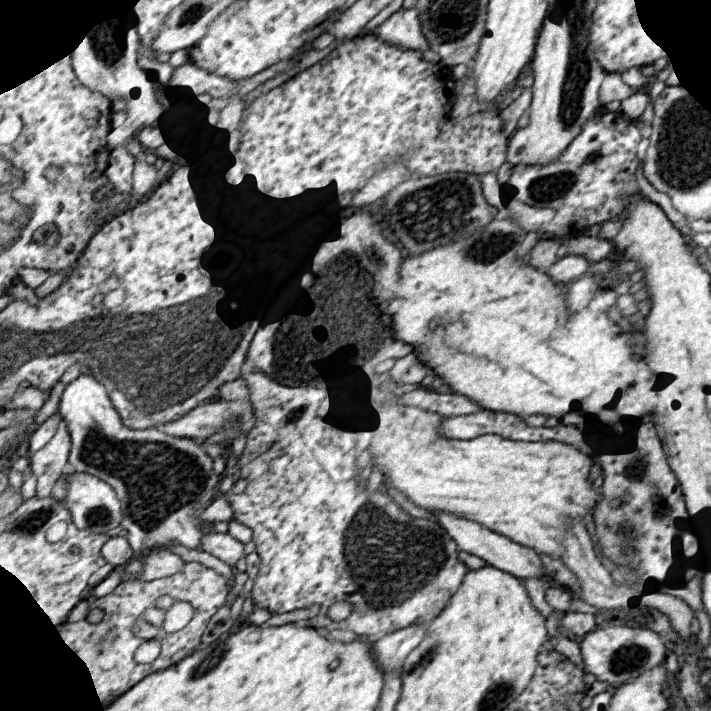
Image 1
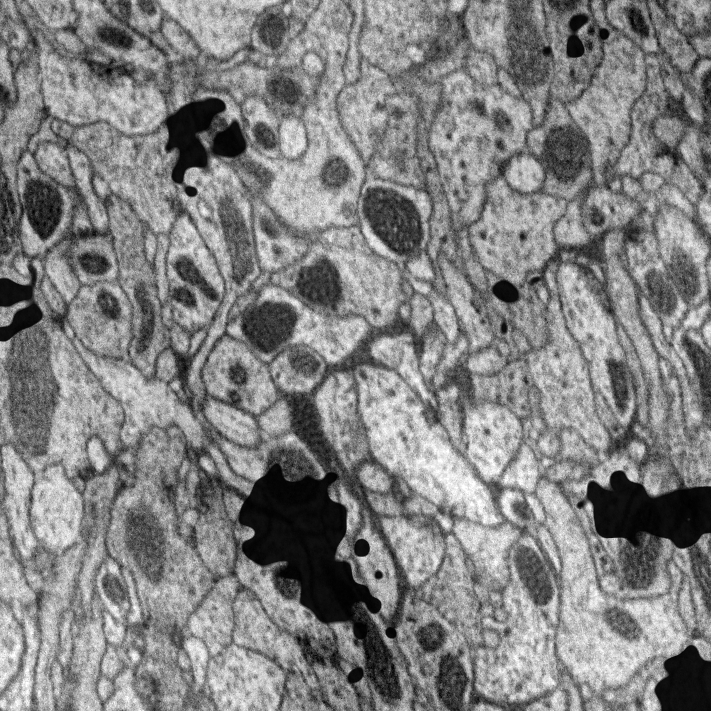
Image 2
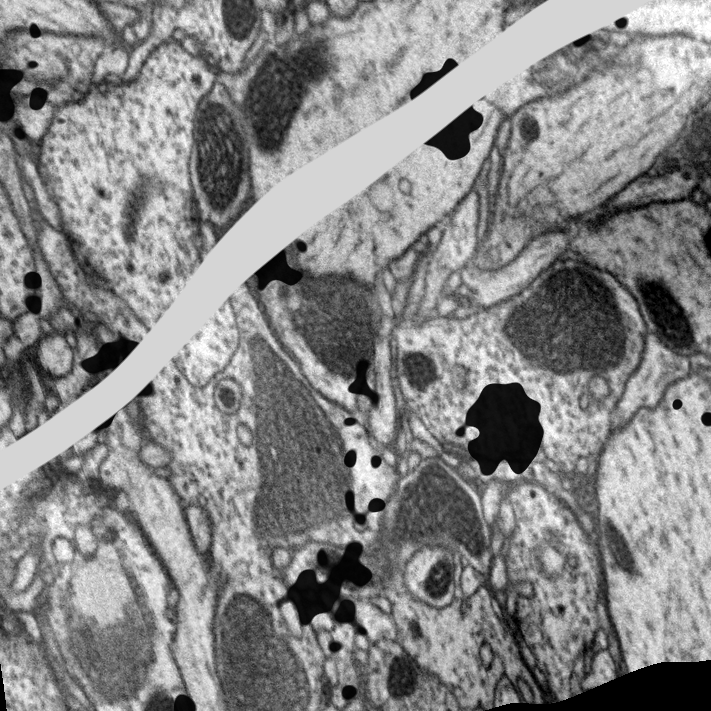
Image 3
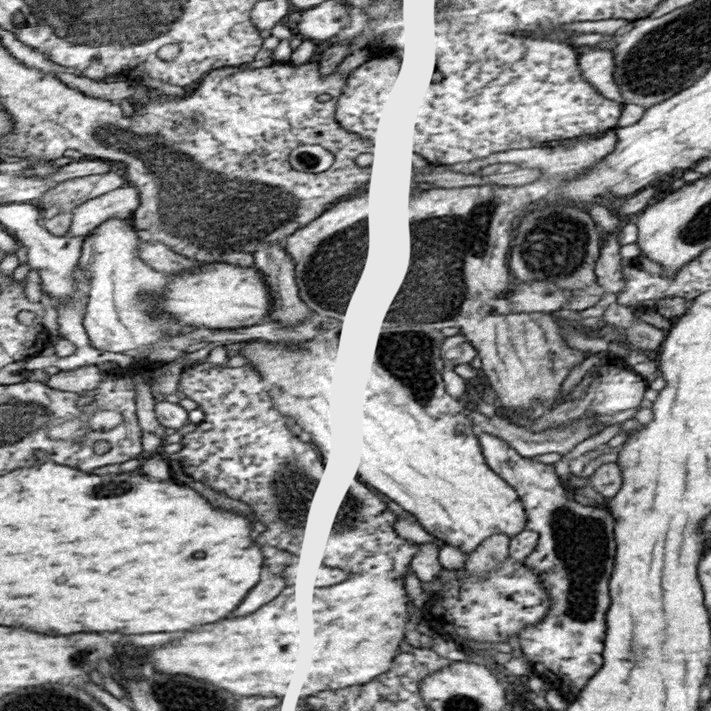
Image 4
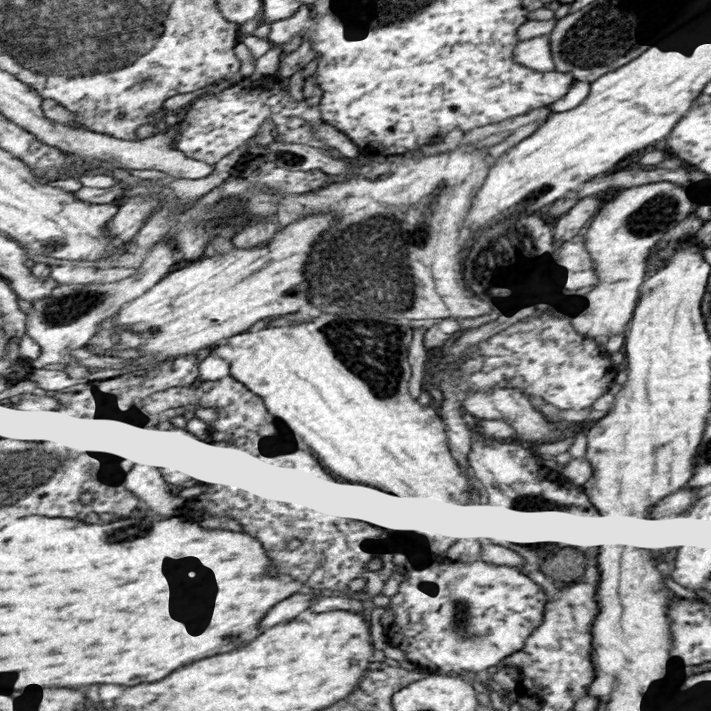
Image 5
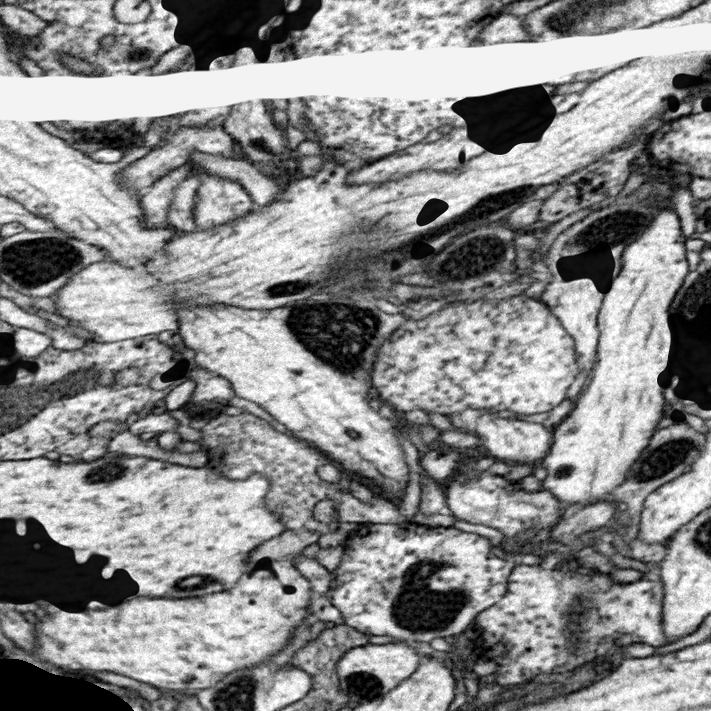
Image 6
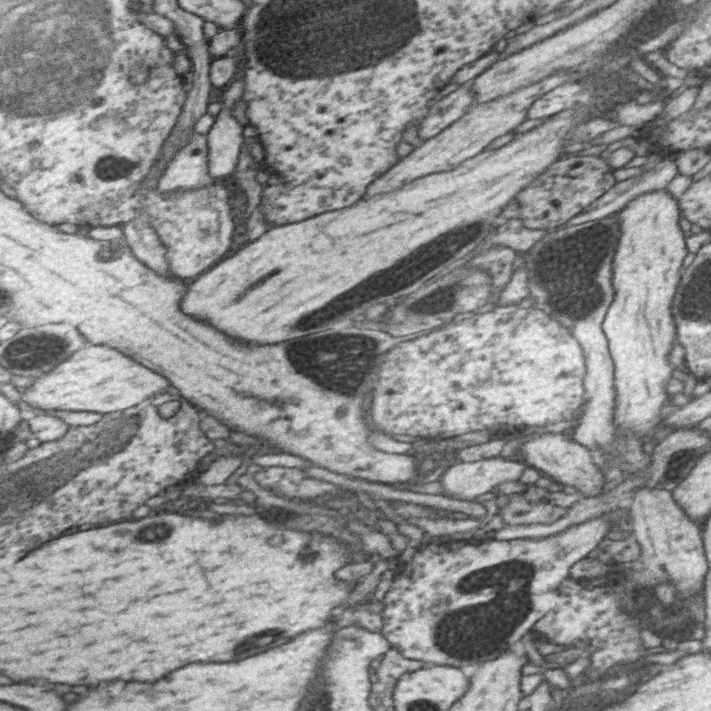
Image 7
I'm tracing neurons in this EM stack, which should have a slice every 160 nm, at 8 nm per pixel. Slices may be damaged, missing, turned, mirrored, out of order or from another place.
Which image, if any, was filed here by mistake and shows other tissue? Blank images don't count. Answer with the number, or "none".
2

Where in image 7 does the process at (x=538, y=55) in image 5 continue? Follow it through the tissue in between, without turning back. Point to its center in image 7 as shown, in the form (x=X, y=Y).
(x=450, y=108)

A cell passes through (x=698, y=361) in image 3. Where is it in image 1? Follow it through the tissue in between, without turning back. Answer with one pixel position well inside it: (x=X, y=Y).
(x=392, y=651)

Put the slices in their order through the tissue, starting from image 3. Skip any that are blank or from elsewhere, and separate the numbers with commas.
3, 1, 4, 5, 6, 7

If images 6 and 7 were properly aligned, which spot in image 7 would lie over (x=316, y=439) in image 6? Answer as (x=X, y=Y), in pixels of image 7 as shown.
(x=346, y=486)

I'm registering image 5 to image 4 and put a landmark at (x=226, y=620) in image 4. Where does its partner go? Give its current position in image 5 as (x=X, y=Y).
(x=224, y=659)

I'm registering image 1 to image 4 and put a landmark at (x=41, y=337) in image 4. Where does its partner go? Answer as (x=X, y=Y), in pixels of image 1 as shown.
(x=89, y=553)

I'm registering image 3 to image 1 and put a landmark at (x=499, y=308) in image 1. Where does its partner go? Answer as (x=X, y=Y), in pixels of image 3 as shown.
(x=338, y=111)

